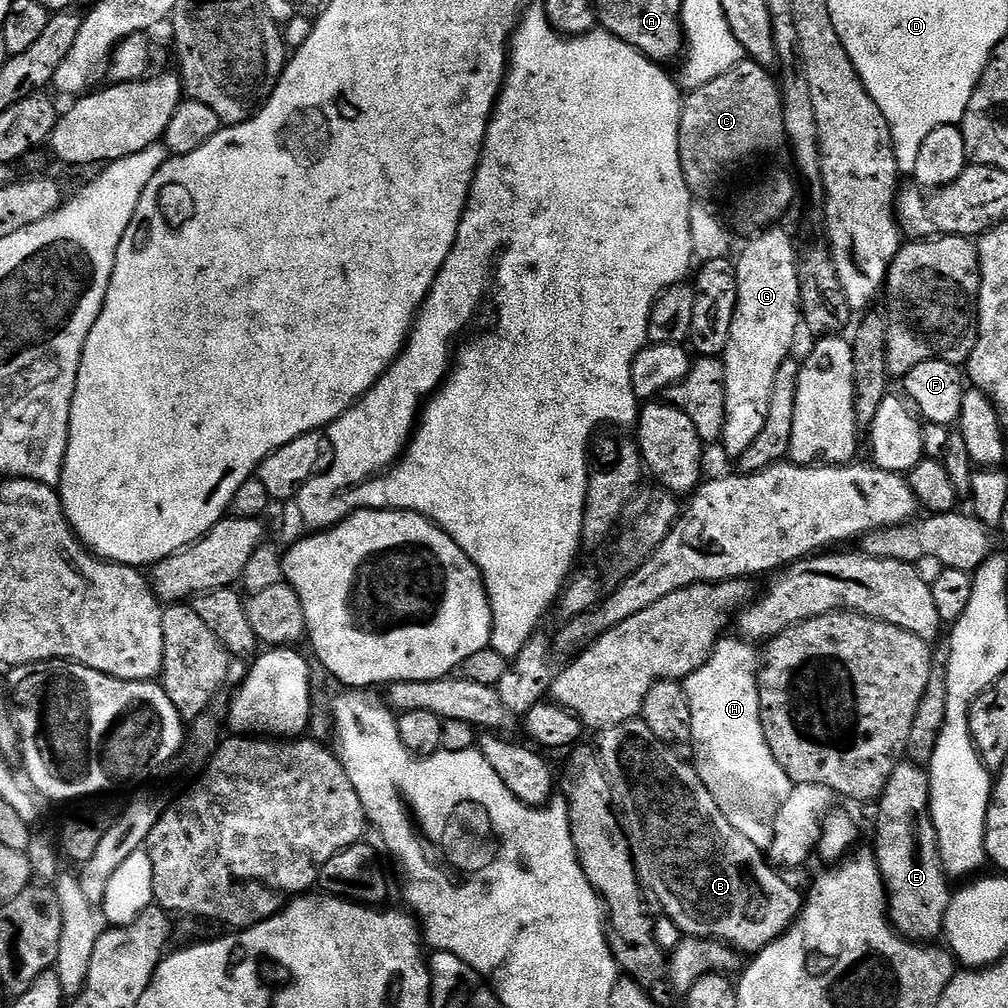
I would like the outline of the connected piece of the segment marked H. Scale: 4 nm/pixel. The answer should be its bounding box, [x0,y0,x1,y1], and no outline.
[683,638,794,850]

